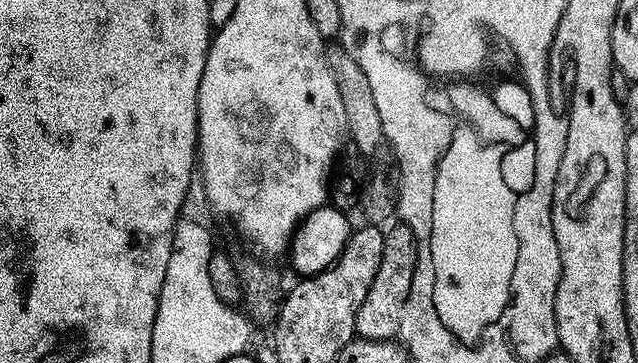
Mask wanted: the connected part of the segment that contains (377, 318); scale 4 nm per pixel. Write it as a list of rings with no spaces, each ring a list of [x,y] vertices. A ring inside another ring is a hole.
[[[405,224],[397,225],[391,225],[385,231],[386,243],[380,268],[376,272],[376,280],[372,280],[372,288],[356,316],[357,337],[367,338],[370,342],[385,342],[393,339],[401,331],[404,308],[412,288],[414,269],[418,263],[418,243],[414,231]]]

